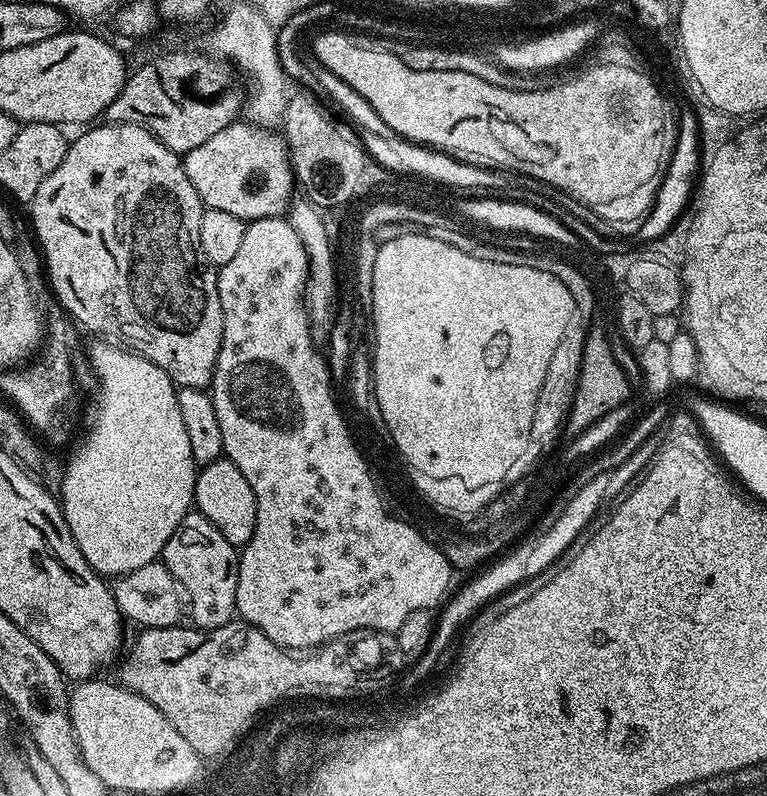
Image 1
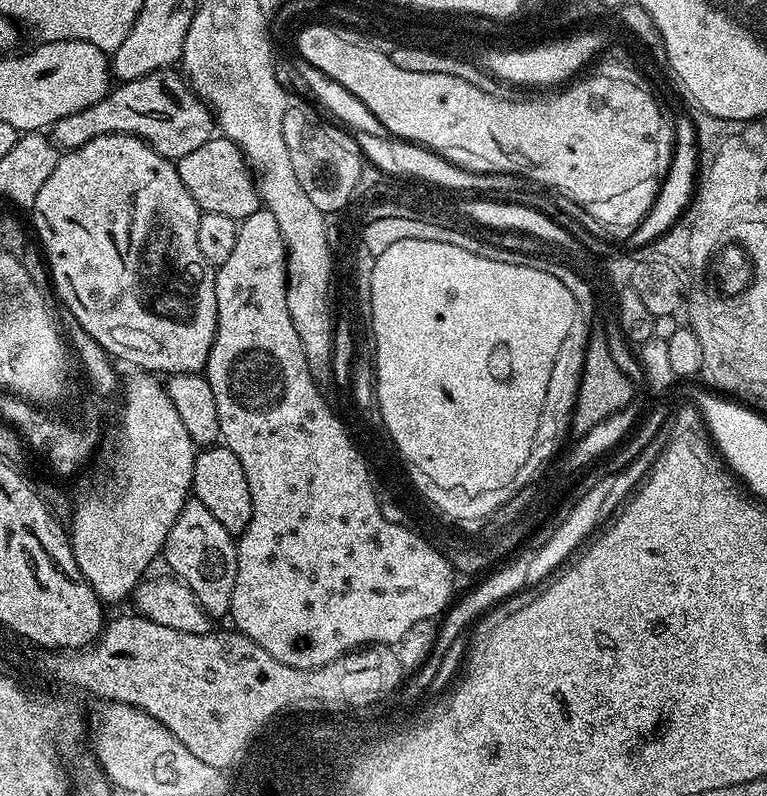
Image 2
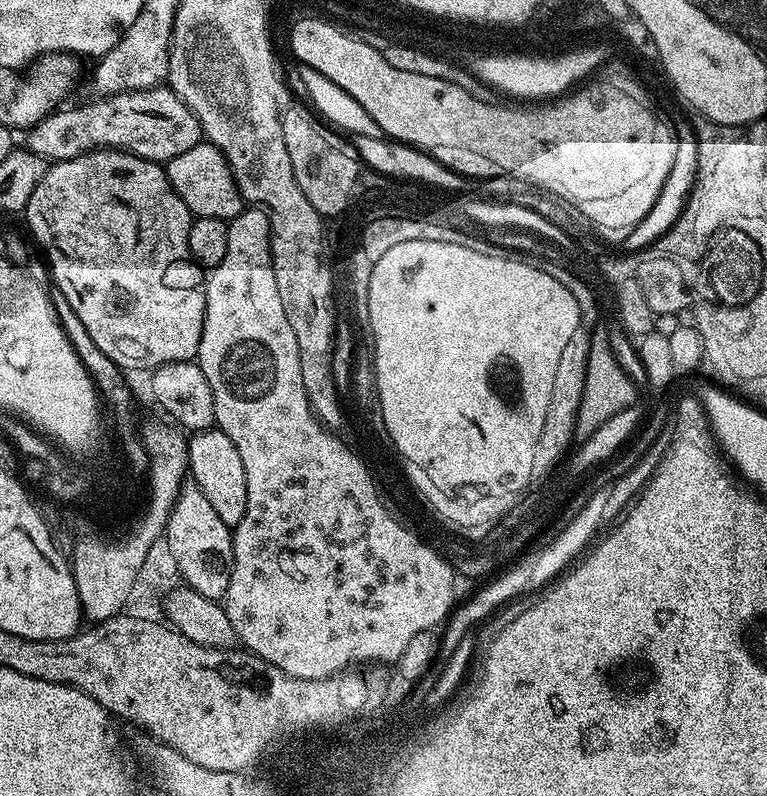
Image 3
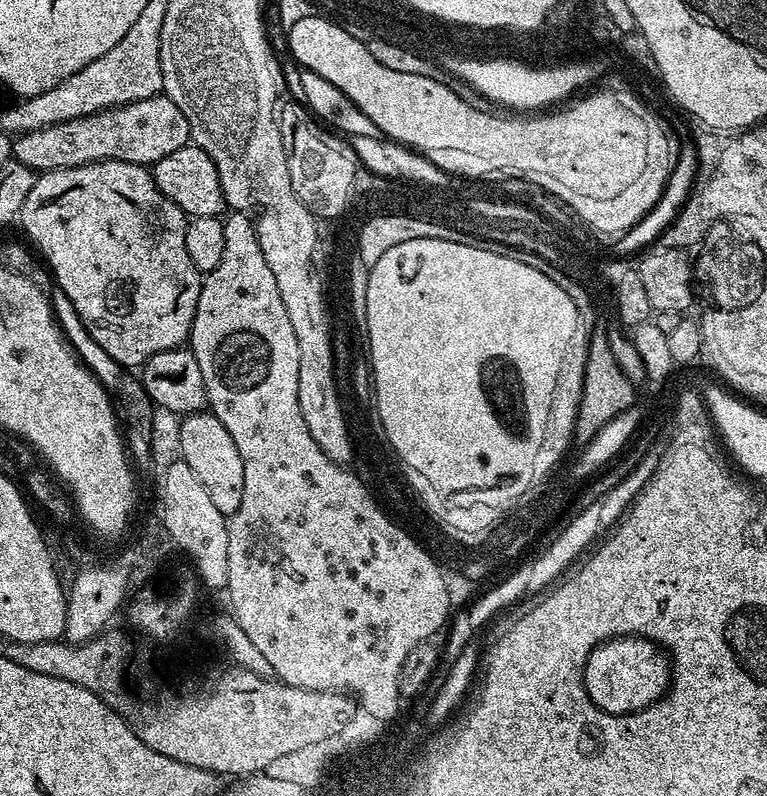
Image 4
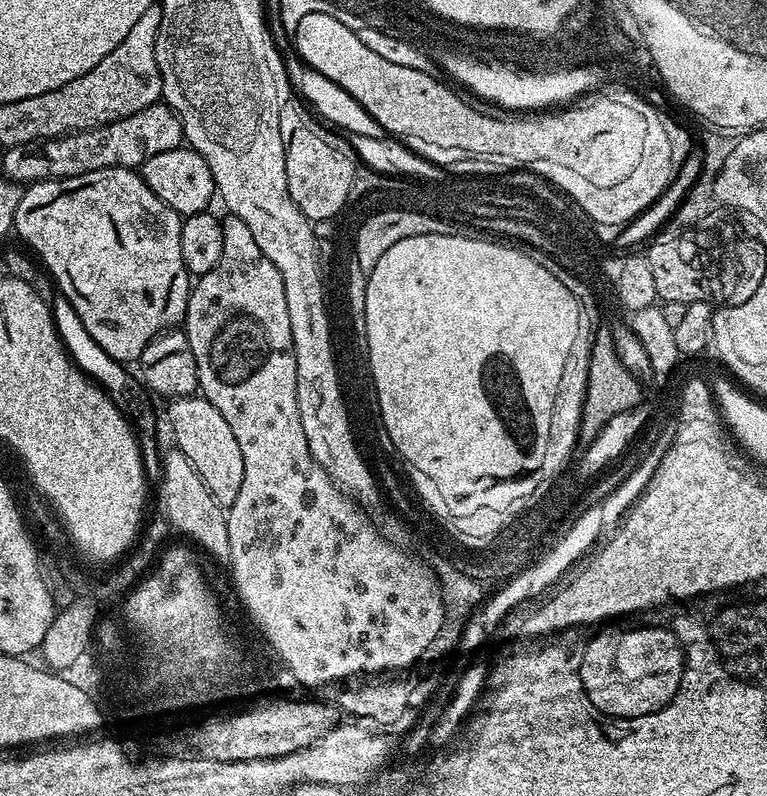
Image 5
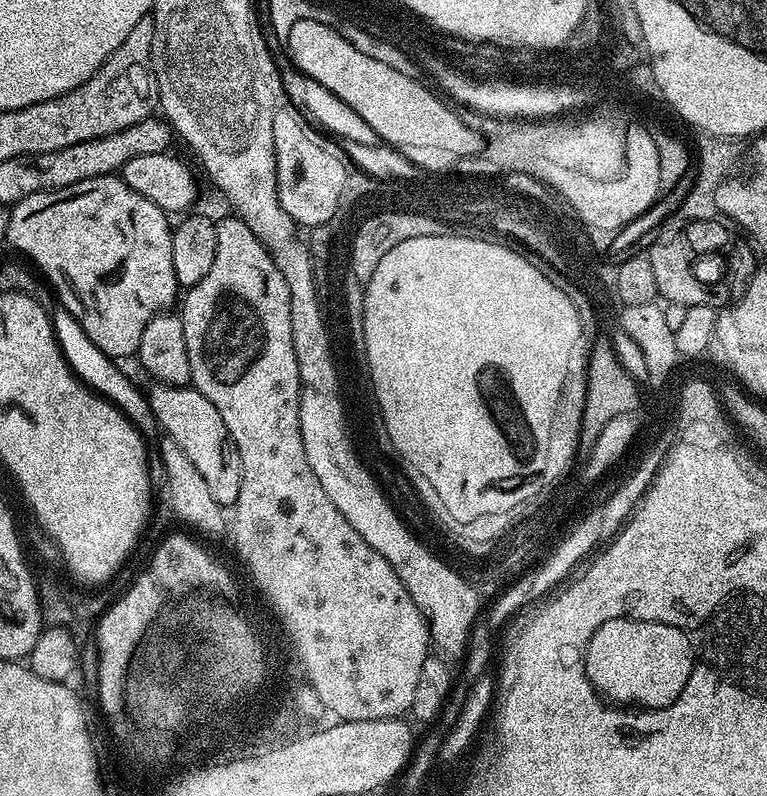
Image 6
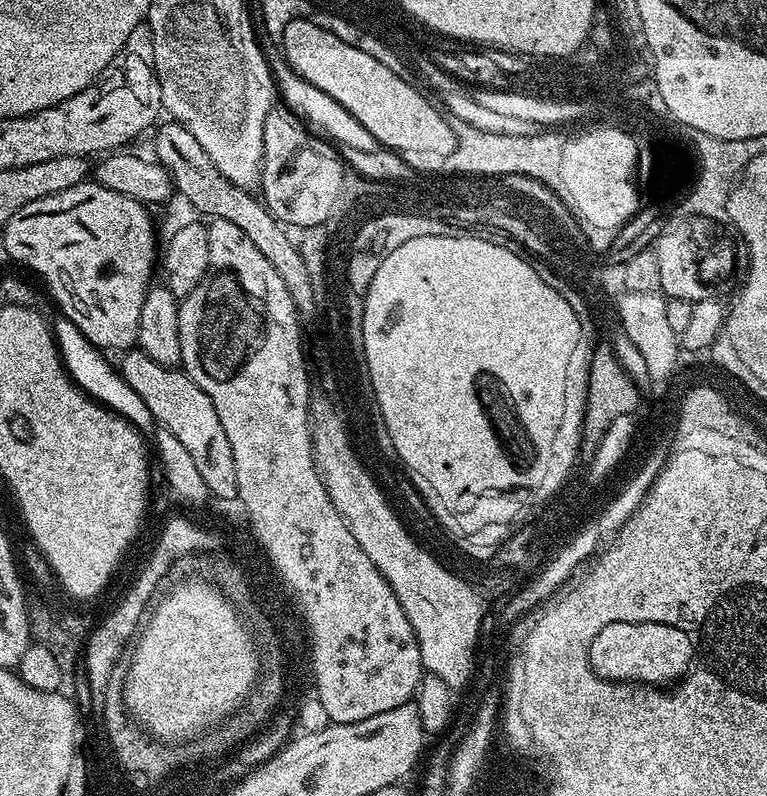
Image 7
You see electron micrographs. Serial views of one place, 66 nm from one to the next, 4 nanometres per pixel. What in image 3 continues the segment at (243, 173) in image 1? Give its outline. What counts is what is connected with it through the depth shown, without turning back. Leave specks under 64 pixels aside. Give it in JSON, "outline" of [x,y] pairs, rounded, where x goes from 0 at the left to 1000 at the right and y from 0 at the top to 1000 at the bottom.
{"outline":[[[262,178],[232,193],[232,198],[218,202],[216,215],[222,234],[227,234],[237,254],[243,254],[252,273],[272,271],[296,279],[317,266],[321,260],[321,253],[302,221],[297,200],[278,181]]]}

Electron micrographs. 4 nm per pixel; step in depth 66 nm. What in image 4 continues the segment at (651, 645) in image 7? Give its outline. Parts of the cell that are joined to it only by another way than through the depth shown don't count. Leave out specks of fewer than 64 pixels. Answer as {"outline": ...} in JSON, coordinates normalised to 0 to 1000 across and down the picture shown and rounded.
{"outline":[[[811,791],[795,793],[780,807],[780,819],[764,834],[764,859],[769,864],[769,879],[782,882],[790,892],[850,892],[872,879],[866,869],[868,857],[868,822],[858,822],[858,814],[840,807],[829,807],[832,799],[811,796]]]}

